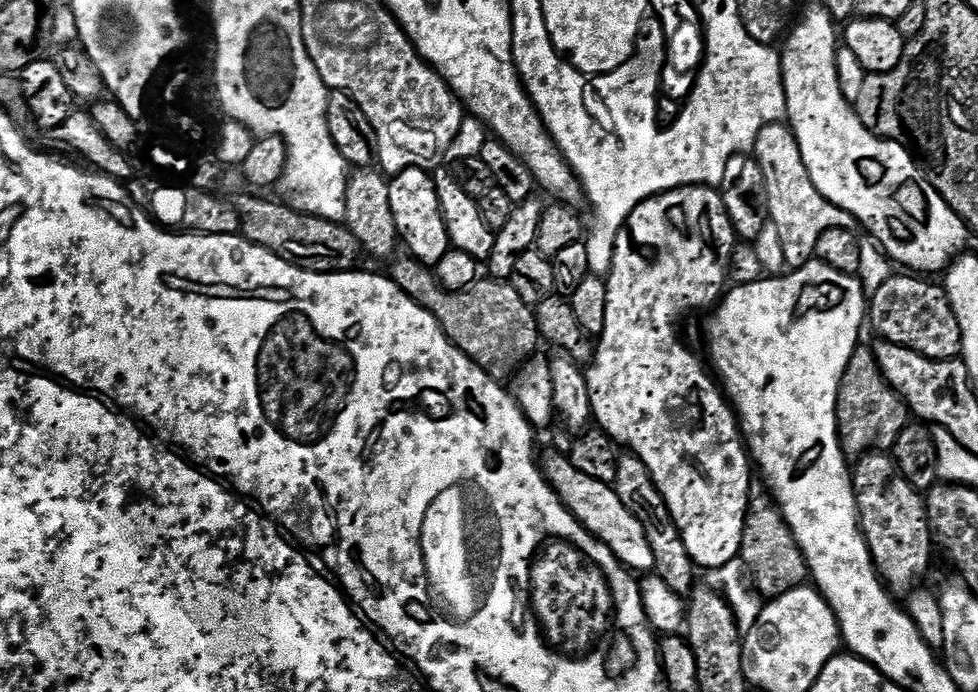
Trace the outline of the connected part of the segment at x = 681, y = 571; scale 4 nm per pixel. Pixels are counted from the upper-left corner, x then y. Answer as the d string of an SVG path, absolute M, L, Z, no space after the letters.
M621 455L614 487L626 510L630 510L630 514L634 514L634 518L638 518L638 522L642 522L646 530L646 542L650 542L650 550L654 550L655 575L660 576L662 582L670 586L670 590L674 590L682 598L687 597L697 583L698 569L692 563L690 554L686 554L686 542L682 542L682 534L644 463L634 455Z

